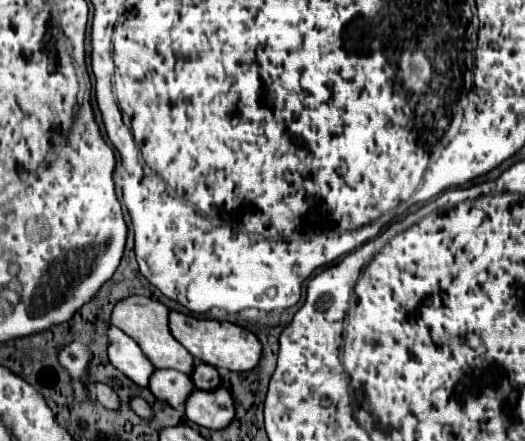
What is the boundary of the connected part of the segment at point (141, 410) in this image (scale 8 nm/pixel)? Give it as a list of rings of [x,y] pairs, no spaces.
[[[139,396],[129,398],[129,408],[131,408],[137,416],[141,416],[141,418],[151,418],[151,416],[153,416],[149,404],[147,404],[143,398],[139,398]]]

